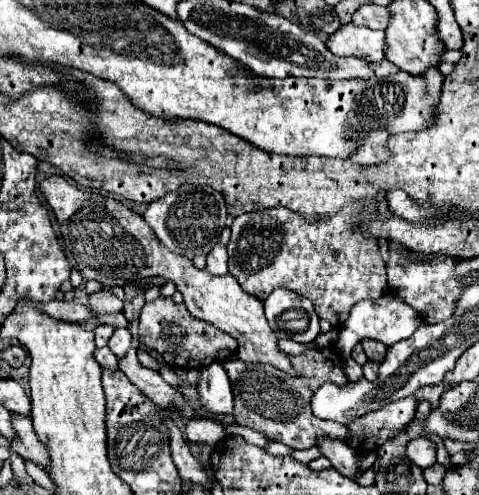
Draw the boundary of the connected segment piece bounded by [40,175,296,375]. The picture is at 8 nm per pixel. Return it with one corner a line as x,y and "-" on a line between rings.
58,175
44,179
40,183
40,193
54,211
64,237
64,249
72,255
70,259
84,279
132,283
142,277
164,277
166,281
172,281
182,293
192,317
212,323
216,329
226,331
238,341
236,355
242,361
270,363
288,375
296,375
290,355
278,349
278,339
264,317
262,301
242,291
232,275
208,275
206,269
196,269
190,259
168,251
156,239
156,235
152,235
152,229
138,213
112,197
98,197
102,203
88,203
92,201
90,191
82,191

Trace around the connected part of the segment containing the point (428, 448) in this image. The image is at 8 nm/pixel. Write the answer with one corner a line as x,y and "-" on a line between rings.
416,437
416,439
408,441
406,457
414,465
418,465
422,469
428,469
428,467
432,467
436,463
436,447
434,447
434,443
430,443
430,439

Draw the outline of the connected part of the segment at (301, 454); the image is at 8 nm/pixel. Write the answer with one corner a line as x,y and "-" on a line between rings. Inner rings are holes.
310,447
310,449
304,449
304,451
294,451
290,457
294,461
300,461
300,463
310,463
312,459
320,457
320,451
318,451
318,447

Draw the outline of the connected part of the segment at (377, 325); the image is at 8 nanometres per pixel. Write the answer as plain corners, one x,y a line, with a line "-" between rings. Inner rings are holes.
388,293
388,295
382,295
380,299
374,299
374,301
368,299
368,301
356,303
356,307
352,309
350,317
344,323
344,329
340,331
336,347
342,353
342,357
348,359
350,351
354,349
354,345
360,343
366,337
368,339
376,339
376,341
380,341
380,343
384,343
384,345
390,347
390,345
394,345
398,341
408,339
416,331
416,327
420,327
420,325
422,325
420,315
410,305
406,305
400,297

